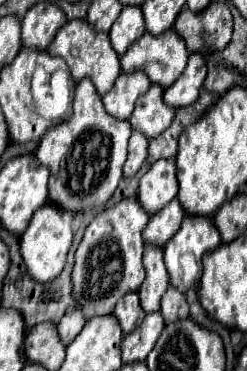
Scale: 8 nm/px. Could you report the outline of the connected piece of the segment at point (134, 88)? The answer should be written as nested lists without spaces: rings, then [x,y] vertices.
[[[139,70],[121,72],[115,80],[115,86],[107,94],[103,94],[103,106],[111,116],[129,120],[137,98],[141,94],[145,94],[149,90],[149,86],[151,86],[151,82],[143,72],[139,72]]]

